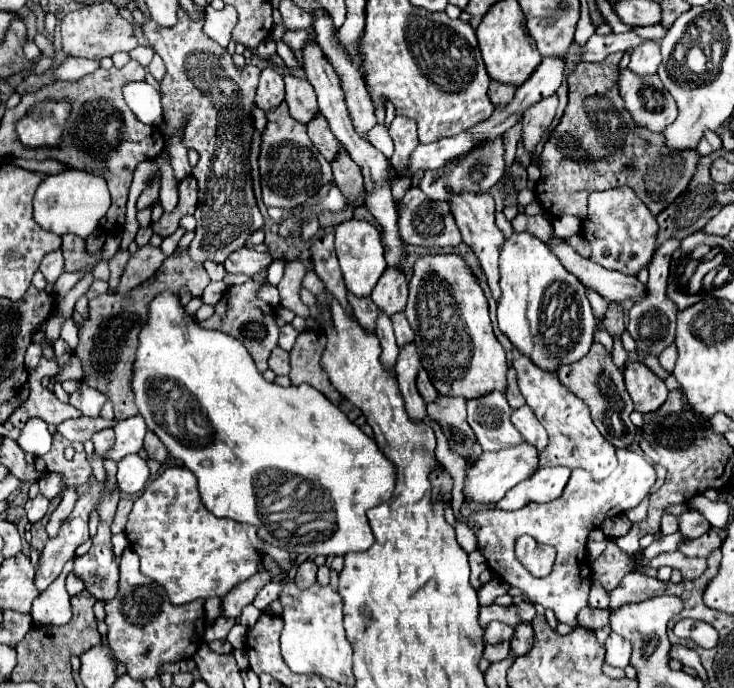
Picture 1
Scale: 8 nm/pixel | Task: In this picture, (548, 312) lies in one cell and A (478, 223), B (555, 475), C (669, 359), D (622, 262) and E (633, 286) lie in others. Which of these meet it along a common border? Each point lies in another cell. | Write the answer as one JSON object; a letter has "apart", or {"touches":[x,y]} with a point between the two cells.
{"A":{"touches":[499,271]},"B":"apart","C":"apart","D":"apart","E":{"touches":[565,267]}}

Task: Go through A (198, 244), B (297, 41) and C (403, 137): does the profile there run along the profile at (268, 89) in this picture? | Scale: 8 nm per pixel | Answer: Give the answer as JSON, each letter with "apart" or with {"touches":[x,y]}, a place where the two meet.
{"A":{"touches":[255,89]},"B":"apart","C":"apart"}

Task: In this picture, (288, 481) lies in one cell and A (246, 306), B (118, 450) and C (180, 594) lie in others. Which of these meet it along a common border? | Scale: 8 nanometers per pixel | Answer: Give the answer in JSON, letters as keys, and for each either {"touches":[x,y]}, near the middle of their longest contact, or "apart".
{"A":{"touches":[238,341]},"B":{"touches":[144,421]},"C":{"touches":[217,515]}}

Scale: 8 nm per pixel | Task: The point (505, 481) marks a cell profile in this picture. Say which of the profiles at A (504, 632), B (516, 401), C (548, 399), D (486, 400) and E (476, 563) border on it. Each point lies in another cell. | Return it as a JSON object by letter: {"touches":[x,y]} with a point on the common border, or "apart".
{"A":"apart","B":"apart","C":{"touches":[539,459]},"D":{"touches":[505,447]},"E":"apart"}

